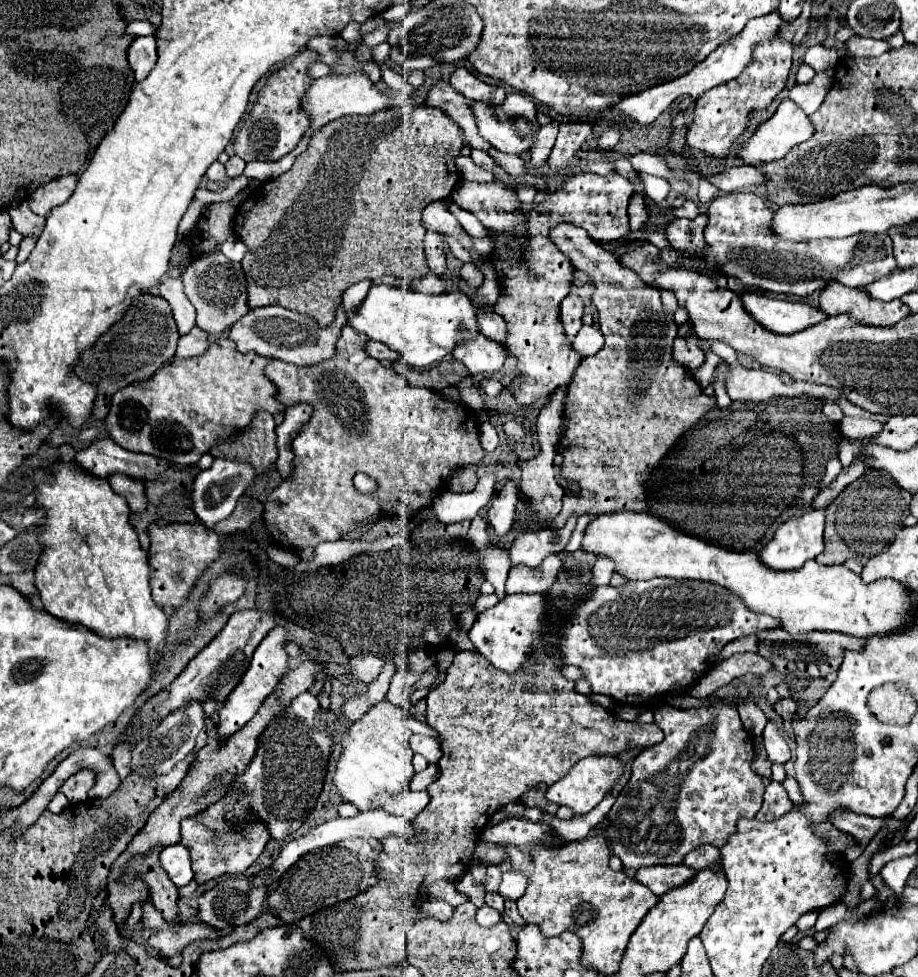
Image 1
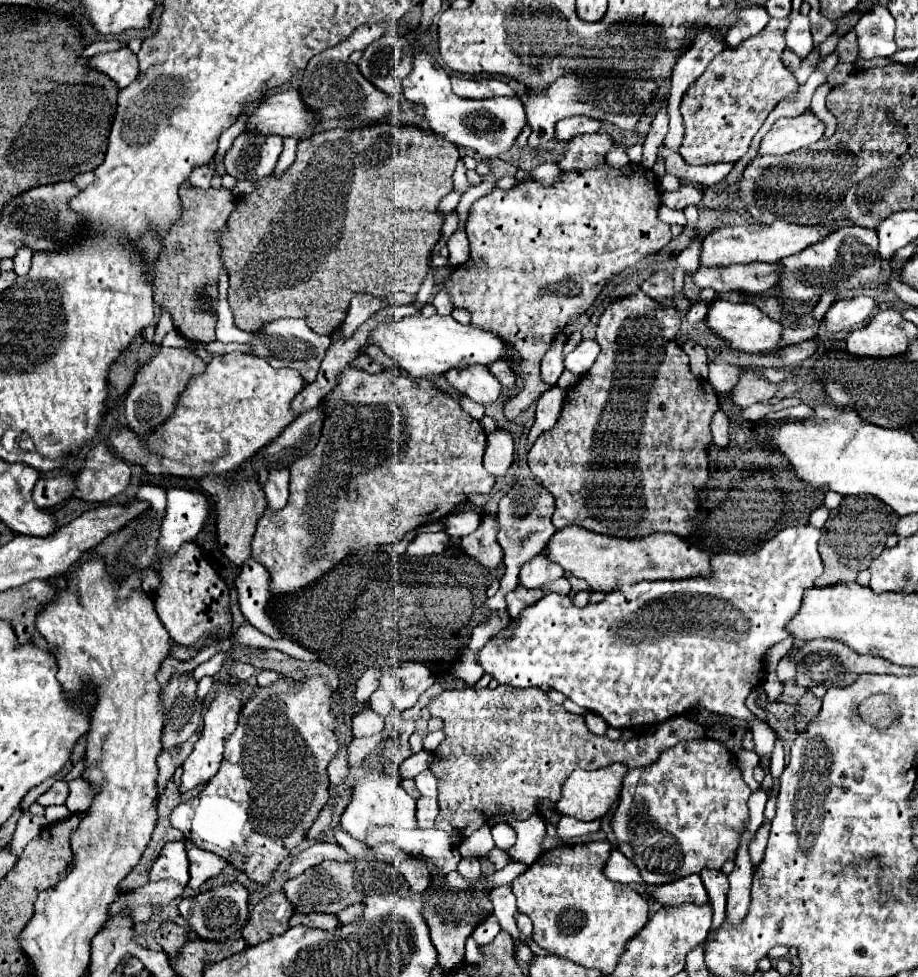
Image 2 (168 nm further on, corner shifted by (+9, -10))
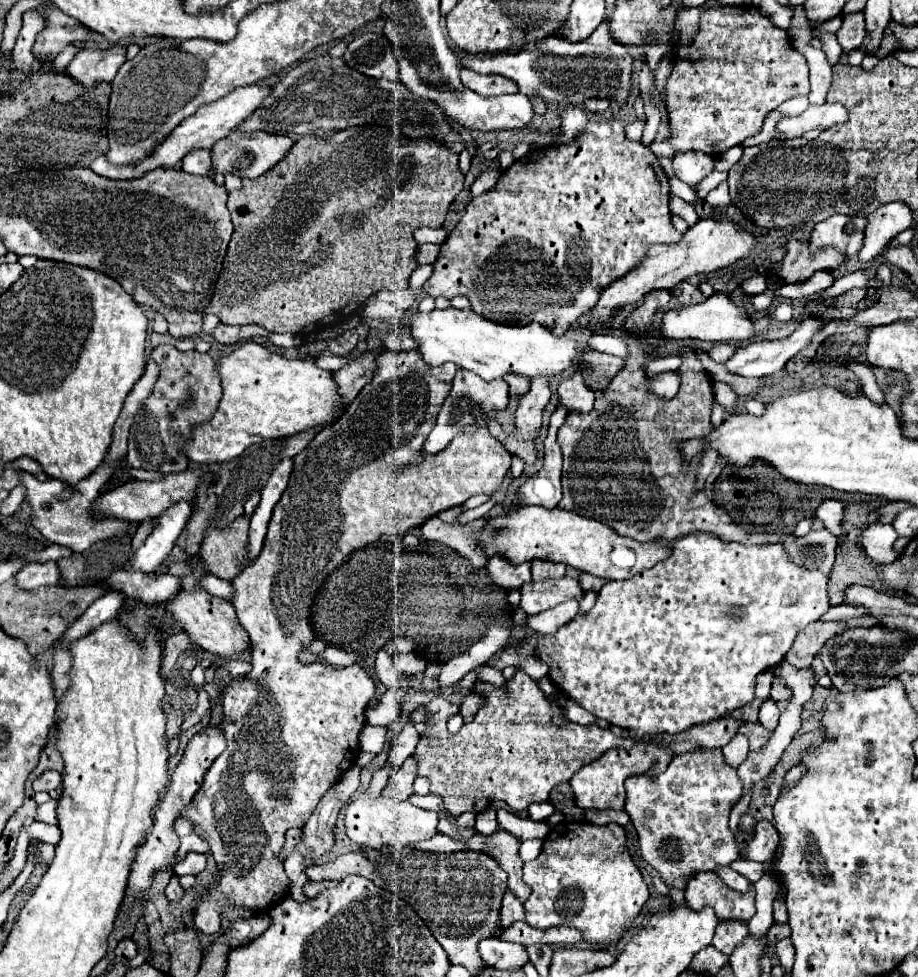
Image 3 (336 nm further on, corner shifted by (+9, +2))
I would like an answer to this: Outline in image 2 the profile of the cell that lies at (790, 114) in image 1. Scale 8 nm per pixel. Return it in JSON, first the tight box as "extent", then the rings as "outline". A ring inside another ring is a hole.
{"extent":[760,112,826,154],"outline":[[[812,112],[796,118],[778,118],[762,138],[760,154],[790,154],[818,142],[826,126]]]}

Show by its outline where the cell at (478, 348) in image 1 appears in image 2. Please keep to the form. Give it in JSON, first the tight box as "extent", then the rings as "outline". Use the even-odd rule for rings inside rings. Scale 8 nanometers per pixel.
{"extent":[444,366,502,406],"outline":[[[476,366],[476,368],[466,368],[464,372],[448,372],[444,376],[458,394],[468,396],[470,400],[482,406],[494,404],[502,394],[500,382],[496,380],[496,376],[492,376],[488,368]]]}

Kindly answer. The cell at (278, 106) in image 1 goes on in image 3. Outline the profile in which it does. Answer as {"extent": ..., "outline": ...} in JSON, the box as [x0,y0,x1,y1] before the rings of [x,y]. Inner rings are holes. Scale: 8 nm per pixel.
{"extent":[212,132,294,178],"outline":[[[232,132],[232,136],[226,136],[224,140],[214,144],[212,166],[220,174],[232,172],[238,178],[258,178],[260,174],[276,166],[284,158],[284,154],[290,150],[292,144],[294,140],[290,136],[268,134],[268,132]]]}

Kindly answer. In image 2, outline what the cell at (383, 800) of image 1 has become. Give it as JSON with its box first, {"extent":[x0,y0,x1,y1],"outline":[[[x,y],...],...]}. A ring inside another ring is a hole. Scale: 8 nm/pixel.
{"extent":[416,798,438,828],"outline":[[[418,798],[416,800],[416,820],[420,828],[434,828],[434,820],[438,816],[436,798]]]}

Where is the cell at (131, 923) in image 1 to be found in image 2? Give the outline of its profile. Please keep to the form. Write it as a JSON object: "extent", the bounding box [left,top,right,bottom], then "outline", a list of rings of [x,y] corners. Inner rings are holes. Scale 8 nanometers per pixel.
{"extent":[150,840,188,886],"outline":[[[186,840],[168,842],[160,852],[156,864],[150,872],[150,882],[158,882],[162,878],[172,878],[182,886],[188,884],[188,854],[186,854]]]}

